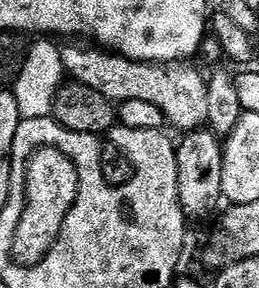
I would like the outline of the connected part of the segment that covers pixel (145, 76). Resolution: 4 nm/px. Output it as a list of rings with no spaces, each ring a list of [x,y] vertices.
[[[88,43],[65,44],[60,54],[65,74],[71,80],[81,81],[86,87],[94,87],[94,91],[103,93],[113,103],[130,99],[154,103],[154,107],[162,111],[165,122],[169,126],[177,125],[180,131],[195,131],[205,128],[208,124],[208,82],[205,74],[200,74],[196,69],[187,69],[187,64],[132,61],[129,57],[122,57],[119,53],[93,47]]]

